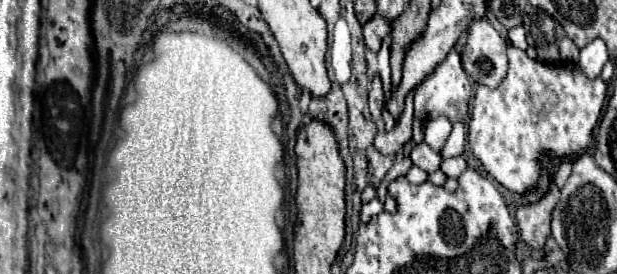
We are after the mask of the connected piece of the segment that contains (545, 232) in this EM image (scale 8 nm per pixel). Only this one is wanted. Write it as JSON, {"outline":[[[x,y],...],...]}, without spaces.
{"outline":[[[551,184],[551,190],[543,200],[539,200],[533,206],[521,206],[517,210],[517,224],[521,238],[531,248],[543,248],[547,236],[551,234],[551,212],[557,202],[559,202],[559,190],[555,184]]]}

